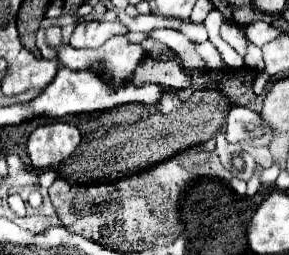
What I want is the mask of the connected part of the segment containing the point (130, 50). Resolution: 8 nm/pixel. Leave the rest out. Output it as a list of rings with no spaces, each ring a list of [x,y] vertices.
[[[49,26],[45,30],[45,40],[47,44],[57,50],[57,58],[59,62],[65,66],[65,68],[71,68],[71,70],[87,70],[87,72],[95,72],[95,74],[101,74],[101,80],[109,86],[125,86],[127,82],[131,82],[133,78],[133,72],[135,68],[139,66],[139,62],[145,58],[147,50],[141,46],[141,44],[133,44],[127,40],[127,34],[113,34],[101,48],[97,50],[75,50],[71,48],[69,44],[63,44],[61,40],[61,28],[59,26]]]

